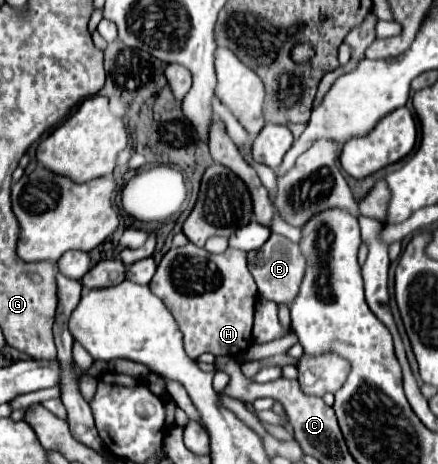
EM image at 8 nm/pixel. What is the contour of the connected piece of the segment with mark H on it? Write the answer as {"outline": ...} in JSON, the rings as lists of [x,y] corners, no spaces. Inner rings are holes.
{"outline":[[[194,243],[172,247],[162,257],[150,289],[178,321],[178,327],[184,333],[184,349],[192,359],[198,359],[202,353],[236,357],[252,345],[258,291],[246,267],[244,251],[228,247],[224,253],[212,255]]]}

